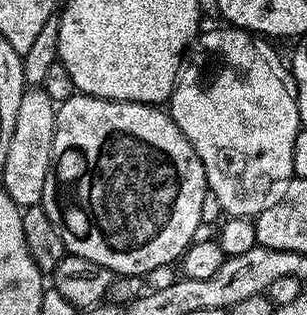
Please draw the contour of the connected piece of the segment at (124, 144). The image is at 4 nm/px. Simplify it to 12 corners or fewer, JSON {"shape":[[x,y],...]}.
{"shape":[[57,104],[40,206],[115,276],[177,264],[206,174],[161,106]]}

